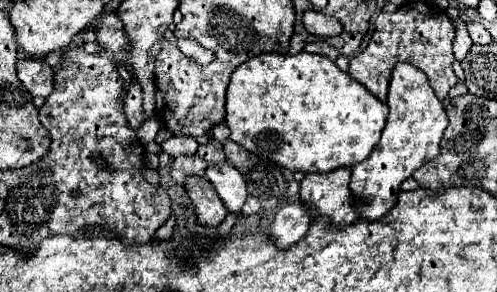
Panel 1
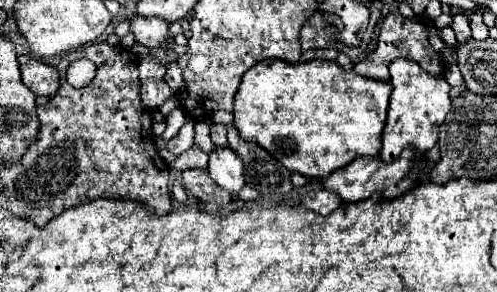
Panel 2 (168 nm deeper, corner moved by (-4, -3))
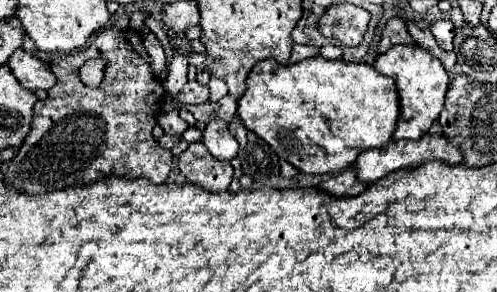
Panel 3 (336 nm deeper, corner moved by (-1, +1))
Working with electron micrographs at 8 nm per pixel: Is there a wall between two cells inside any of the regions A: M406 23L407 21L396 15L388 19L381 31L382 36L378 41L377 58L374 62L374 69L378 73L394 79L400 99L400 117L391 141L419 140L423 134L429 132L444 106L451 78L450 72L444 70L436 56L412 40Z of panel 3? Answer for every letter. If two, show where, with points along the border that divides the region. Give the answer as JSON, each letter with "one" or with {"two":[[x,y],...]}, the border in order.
{"A":{"two":[[414,44],[397,44],[377,55]]}}

